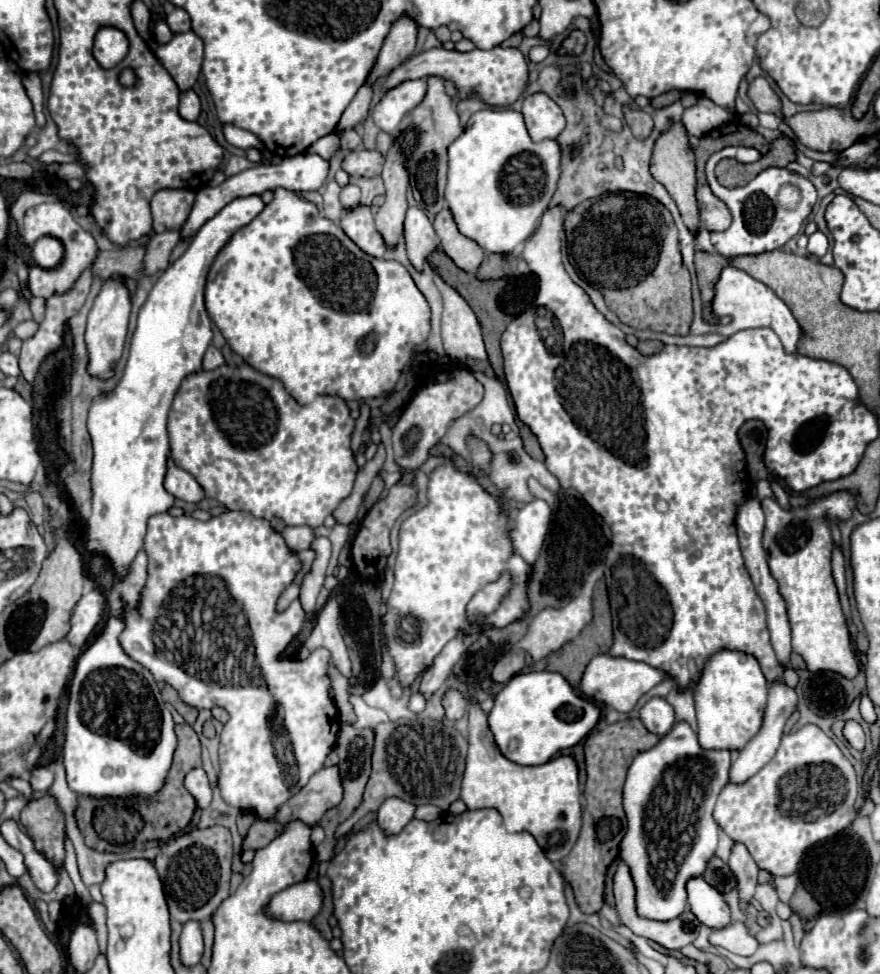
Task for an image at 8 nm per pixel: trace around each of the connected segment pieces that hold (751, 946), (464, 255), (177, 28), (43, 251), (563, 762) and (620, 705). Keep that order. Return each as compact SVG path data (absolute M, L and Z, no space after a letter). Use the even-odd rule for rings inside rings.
M742 922L728 924L726 928L714 932L714 934L710 936L710 942L716 944L716 946L724 946L726 950L736 952L736 954L740 954L740 956L750 956L750 954L754 954L756 948L758 948L756 938L748 932L746 924L742 924Z
M444 208L442 212L436 214L434 230L440 236L442 250L454 260L454 264L458 268L474 274L478 270L478 266L482 264L486 254L474 240L470 240L468 236L460 234L450 208Z
M174 8L174 12L168 14L166 22L174 34L182 34L182 32L190 30L190 16L182 8Z
M50 236L40 238L40 248L30 250L32 262L36 262L42 268L54 268L56 264L60 264L62 254L64 254L64 248L60 248L60 242Z
M478 704L470 710L468 756L462 778L462 800L468 810L496 808L508 832L530 832L548 860L562 860L574 846L582 825L578 766L572 756L558 756L540 766L520 766L504 758L490 736L486 714Z
M598 654L590 660L590 664L588 664L588 668L582 676L580 688L588 698L592 698L596 702L604 702L606 706L612 706L618 712L630 712L634 708L634 704L638 702L638 698L644 696L656 684L660 684L664 678L668 678L668 674L664 670L652 668L644 662L628 660L628 658L622 658L622 656Z

